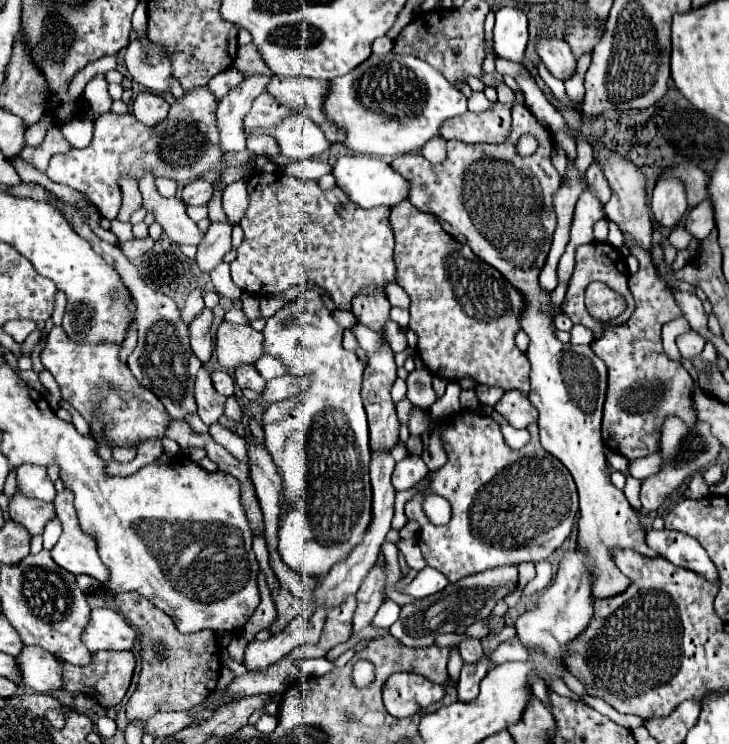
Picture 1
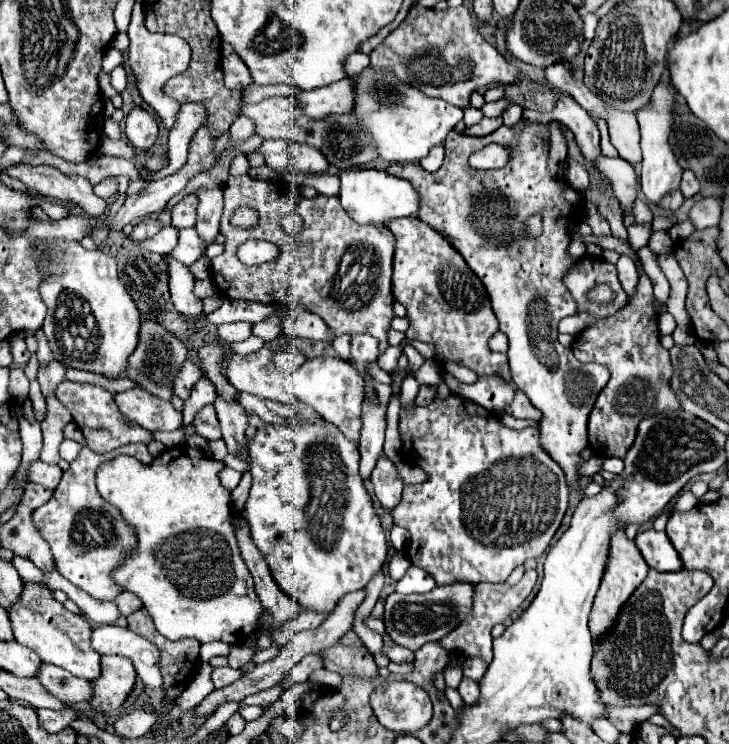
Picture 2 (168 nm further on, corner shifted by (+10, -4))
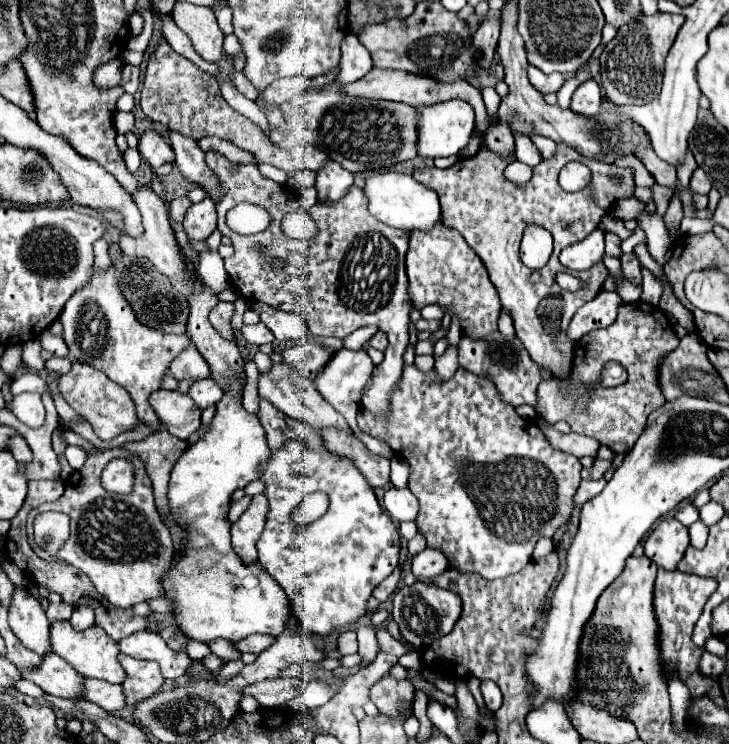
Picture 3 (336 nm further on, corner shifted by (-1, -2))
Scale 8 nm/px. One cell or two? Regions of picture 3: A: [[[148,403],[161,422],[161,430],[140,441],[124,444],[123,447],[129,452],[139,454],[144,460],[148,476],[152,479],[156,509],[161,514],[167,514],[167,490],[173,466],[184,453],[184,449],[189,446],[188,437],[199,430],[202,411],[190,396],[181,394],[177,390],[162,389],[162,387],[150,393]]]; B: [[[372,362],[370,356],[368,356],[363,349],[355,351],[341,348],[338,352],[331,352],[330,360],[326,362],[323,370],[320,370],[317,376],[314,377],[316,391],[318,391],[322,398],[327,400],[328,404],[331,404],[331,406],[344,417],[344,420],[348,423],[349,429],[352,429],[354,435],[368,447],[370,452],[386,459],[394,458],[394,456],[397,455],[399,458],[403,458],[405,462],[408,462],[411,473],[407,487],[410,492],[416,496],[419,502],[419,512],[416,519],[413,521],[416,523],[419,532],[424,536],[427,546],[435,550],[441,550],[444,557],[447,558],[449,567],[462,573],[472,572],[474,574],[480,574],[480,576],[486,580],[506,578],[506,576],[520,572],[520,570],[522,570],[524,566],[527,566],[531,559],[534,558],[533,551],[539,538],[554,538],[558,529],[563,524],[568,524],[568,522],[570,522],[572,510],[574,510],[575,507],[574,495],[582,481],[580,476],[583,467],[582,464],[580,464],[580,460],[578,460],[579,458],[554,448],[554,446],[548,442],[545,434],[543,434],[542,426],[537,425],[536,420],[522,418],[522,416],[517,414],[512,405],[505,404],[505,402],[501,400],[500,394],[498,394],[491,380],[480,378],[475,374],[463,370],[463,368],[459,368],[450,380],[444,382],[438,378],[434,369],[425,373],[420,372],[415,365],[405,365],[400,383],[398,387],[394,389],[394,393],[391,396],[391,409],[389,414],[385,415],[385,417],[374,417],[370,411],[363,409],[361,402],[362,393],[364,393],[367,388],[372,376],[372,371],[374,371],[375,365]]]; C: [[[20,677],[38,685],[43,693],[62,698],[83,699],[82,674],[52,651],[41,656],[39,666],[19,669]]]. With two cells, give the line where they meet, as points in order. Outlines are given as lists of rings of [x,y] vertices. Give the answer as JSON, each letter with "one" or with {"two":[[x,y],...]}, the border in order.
{"A":{"two":[[162,427],[173,436],[186,441]]},"B":{"two":[[362,408],[356,415],[357,425],[367,433],[382,440],[395,454]]},"C":"one"}

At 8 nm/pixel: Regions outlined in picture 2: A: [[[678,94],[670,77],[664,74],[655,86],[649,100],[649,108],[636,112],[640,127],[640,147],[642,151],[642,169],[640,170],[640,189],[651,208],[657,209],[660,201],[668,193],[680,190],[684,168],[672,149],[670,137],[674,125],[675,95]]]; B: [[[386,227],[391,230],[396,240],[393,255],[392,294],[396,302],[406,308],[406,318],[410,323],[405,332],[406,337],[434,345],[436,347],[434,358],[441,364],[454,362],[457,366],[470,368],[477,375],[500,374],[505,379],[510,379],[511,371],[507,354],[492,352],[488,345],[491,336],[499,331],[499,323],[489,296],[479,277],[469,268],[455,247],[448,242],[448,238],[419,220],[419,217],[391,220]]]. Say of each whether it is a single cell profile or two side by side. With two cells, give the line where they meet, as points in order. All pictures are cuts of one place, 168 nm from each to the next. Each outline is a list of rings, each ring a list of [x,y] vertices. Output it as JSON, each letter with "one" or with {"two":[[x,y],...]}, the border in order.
{"A":"one","B":"one"}

